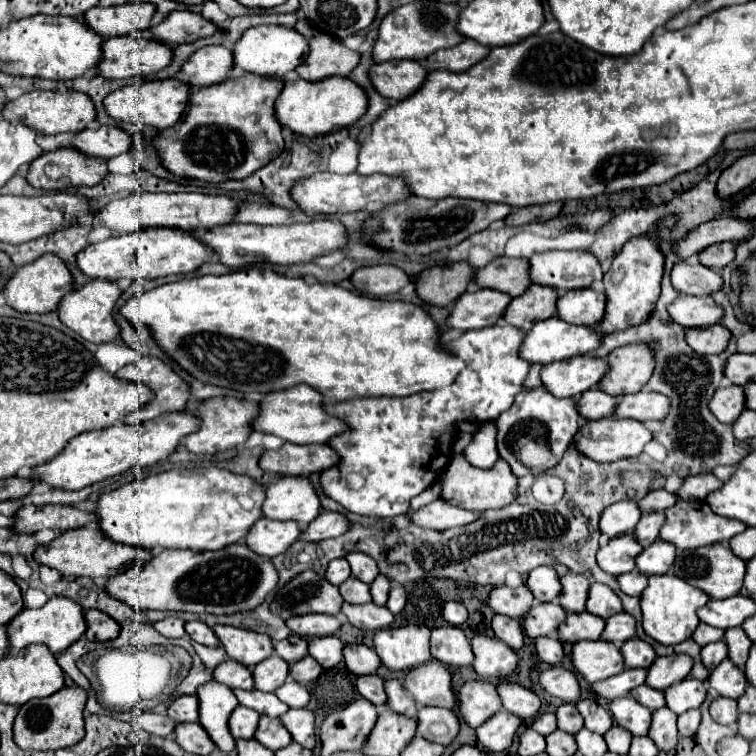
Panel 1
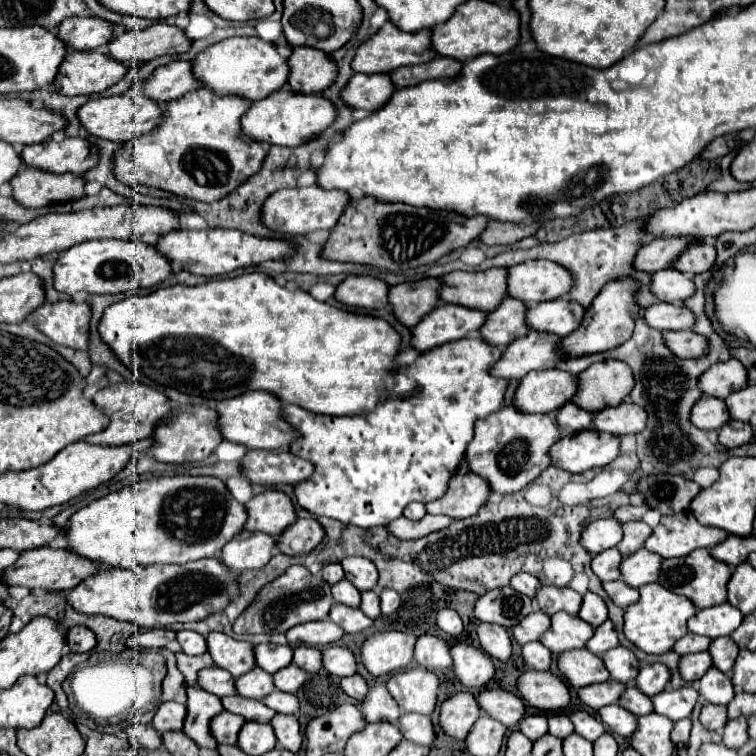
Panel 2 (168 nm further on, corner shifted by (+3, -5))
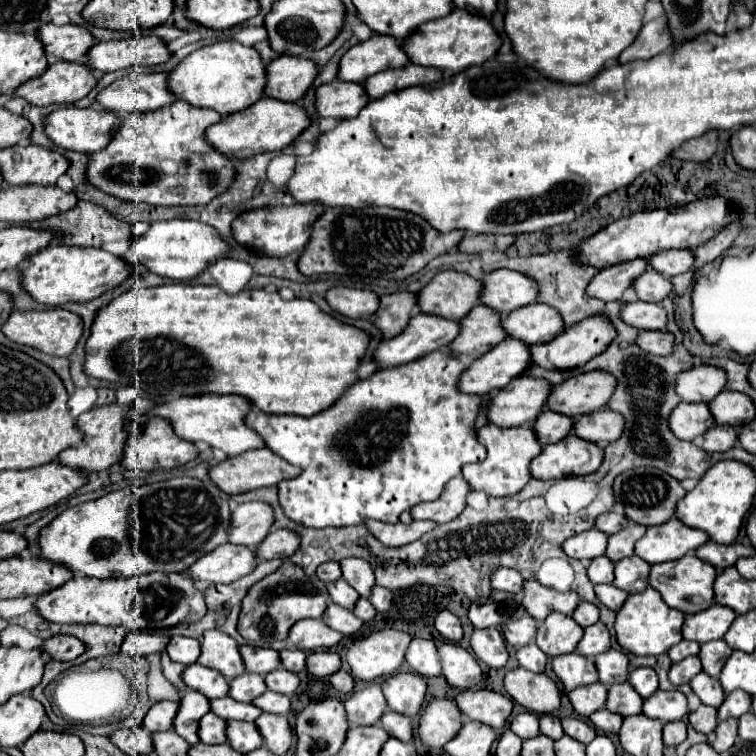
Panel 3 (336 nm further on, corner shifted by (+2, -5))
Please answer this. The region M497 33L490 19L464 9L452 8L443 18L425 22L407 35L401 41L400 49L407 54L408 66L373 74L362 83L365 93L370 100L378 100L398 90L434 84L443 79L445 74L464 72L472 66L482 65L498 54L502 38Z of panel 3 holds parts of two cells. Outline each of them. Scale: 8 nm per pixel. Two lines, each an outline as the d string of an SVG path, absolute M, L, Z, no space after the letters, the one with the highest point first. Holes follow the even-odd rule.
M454 9L443 18L432 19L416 27L411 35L400 43L400 49L407 54L408 63L437 69L440 73L464 72L472 66L479 66L498 54L501 39L494 30L490 19L475 15L464 9Z
M408 63L408 66L403 66L403 68L388 69L373 74L362 85L370 100L378 100L398 90L434 84L443 79L444 75L437 69Z

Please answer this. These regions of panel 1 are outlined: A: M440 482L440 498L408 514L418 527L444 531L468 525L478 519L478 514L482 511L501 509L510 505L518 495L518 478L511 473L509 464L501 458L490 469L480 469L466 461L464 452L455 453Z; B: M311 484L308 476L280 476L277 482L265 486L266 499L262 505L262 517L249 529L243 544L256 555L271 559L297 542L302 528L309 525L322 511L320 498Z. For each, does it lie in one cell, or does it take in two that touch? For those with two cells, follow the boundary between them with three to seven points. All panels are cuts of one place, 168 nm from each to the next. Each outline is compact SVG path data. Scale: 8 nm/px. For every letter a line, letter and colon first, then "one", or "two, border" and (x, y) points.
A: two, border (439, 498), (446, 500), (450, 504), (474, 511), (477, 514)
B: two, border (262, 516), (264, 515), (273, 520), (294, 520), (301, 528)

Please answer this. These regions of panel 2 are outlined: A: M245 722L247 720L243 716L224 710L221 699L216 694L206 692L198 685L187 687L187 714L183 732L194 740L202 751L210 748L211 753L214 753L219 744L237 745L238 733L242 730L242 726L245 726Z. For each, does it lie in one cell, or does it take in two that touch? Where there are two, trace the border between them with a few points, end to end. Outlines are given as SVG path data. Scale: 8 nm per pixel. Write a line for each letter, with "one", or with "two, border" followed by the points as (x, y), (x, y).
A: two, border (223, 711), (220, 711), (209, 723), (211, 734), (219, 743)

